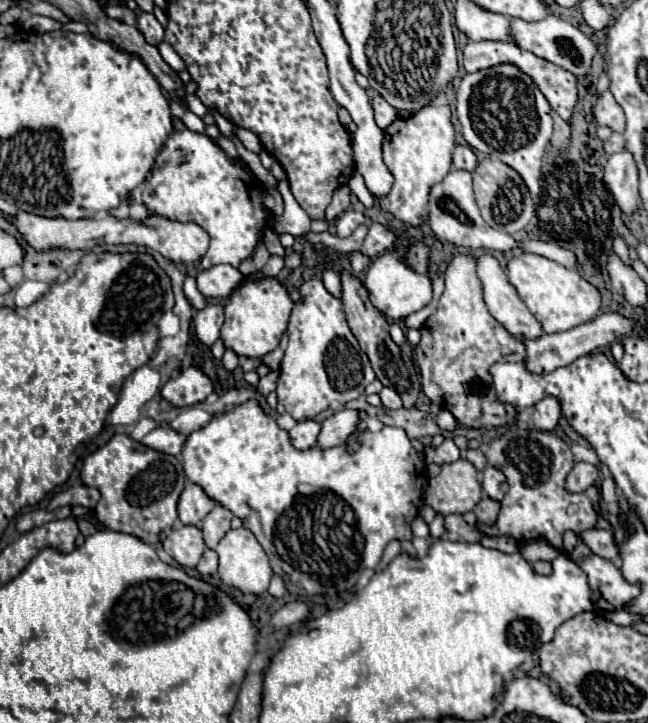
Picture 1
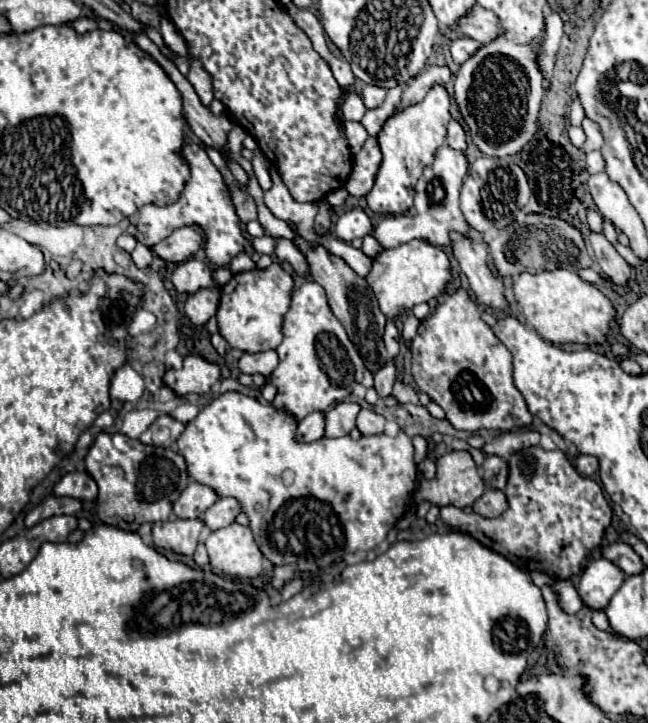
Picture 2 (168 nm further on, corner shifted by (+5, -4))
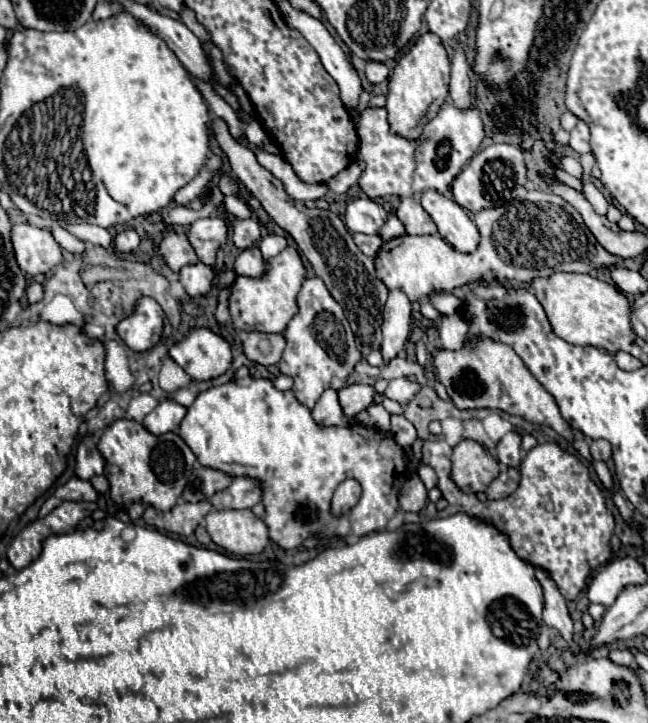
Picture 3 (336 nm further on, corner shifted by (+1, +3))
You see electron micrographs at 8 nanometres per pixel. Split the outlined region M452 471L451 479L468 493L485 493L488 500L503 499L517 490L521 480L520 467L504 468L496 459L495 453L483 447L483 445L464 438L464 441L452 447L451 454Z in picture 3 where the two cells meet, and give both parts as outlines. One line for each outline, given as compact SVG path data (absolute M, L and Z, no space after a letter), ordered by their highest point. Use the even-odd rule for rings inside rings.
M467 438L452 447L450 458L451 479L461 491L473 494L485 493L503 468L493 451Z
M520 467L502 468L485 492L488 500L503 499L517 490L521 480Z

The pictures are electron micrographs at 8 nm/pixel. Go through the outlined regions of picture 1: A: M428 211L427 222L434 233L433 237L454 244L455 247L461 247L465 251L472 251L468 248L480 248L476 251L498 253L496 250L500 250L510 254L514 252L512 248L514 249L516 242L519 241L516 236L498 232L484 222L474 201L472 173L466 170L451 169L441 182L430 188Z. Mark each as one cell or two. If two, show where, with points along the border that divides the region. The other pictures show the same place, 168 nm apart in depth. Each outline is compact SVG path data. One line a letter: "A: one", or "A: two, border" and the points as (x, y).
A: one

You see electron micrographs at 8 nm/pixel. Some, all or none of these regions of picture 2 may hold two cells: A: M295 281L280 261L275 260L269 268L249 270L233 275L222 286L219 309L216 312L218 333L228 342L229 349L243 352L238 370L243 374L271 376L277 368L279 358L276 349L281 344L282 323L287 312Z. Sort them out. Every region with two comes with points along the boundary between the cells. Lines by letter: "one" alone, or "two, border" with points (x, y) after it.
A: two, border (275, 349), (259, 351), (243, 353)

